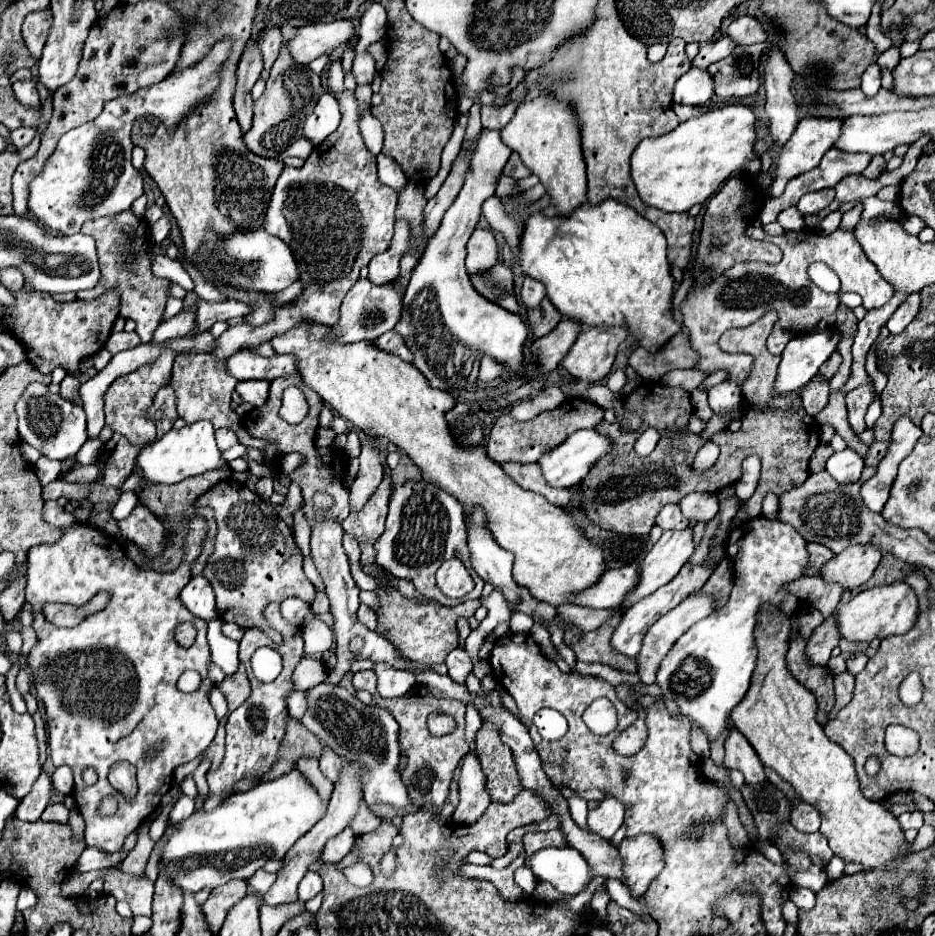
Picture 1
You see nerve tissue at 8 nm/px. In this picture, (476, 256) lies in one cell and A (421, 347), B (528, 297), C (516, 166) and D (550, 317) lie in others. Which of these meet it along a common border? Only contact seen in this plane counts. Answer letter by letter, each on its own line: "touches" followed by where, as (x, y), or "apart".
A: touches (466, 254)
B: apart
C: apart
D: apart

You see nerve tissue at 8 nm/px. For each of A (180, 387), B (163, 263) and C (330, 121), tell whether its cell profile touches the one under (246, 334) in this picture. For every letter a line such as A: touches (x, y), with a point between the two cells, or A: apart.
A: touches (217, 357)
B: apart
C: touches (339, 121)

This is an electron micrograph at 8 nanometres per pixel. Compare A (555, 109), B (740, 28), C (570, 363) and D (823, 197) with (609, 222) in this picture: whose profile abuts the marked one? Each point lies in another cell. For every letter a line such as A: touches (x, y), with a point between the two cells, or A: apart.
A: touches (572, 212)
B: apart
C: touches (608, 326)
D: apart

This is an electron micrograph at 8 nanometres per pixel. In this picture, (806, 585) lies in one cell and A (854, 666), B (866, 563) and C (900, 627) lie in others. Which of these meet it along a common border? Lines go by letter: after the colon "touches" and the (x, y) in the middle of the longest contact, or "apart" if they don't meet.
A: apart
B: touches (830, 583)
C: touches (835, 608)

